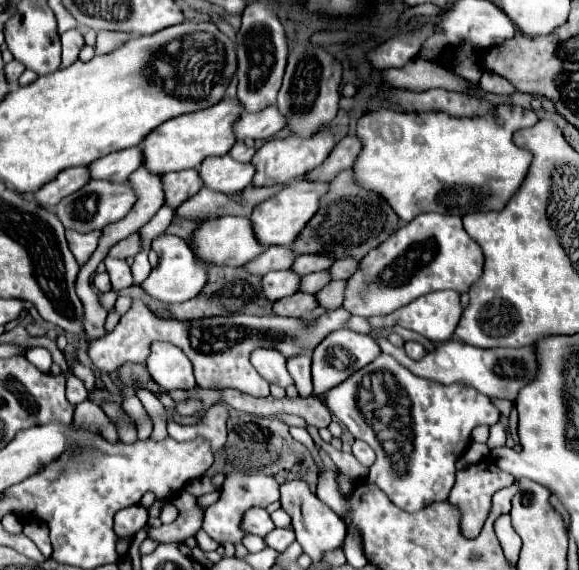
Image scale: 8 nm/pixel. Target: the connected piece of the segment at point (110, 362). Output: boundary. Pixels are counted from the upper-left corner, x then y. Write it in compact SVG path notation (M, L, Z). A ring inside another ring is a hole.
M132 301L132 307L126 315L122 315L112 333L105 337L86 341L86 353L94 366L112 373L122 363L146 363L150 355L150 347L154 341L166 341L184 351L184 355L192 361L194 377L200 387L232 387L242 393L250 393L256 397L270 395L270 387L264 379L258 377L256 369L250 363L250 353L256 349L276 349L284 357L294 357L302 353L312 353L316 345L330 335L332 331L344 329L350 321L350 313L342 307L326 311L314 321L290 319L290 317L250 317L250 315L222 315L212 319L194 319L194 321L164 321L156 319L148 313L148 307L142 301Z

